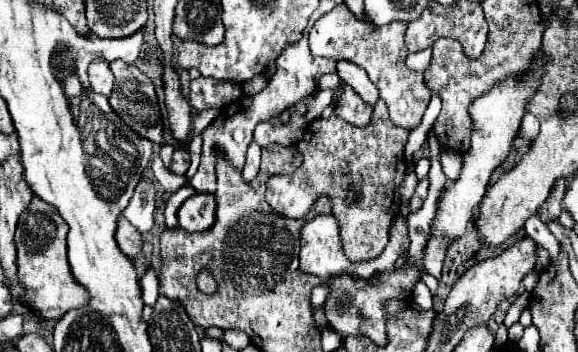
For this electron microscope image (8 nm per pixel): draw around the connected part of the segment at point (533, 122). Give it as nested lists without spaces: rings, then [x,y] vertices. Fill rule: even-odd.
[[[532,113],[524,115],[524,123],[520,127],[520,137],[530,141],[534,135],[538,135],[538,119]]]

